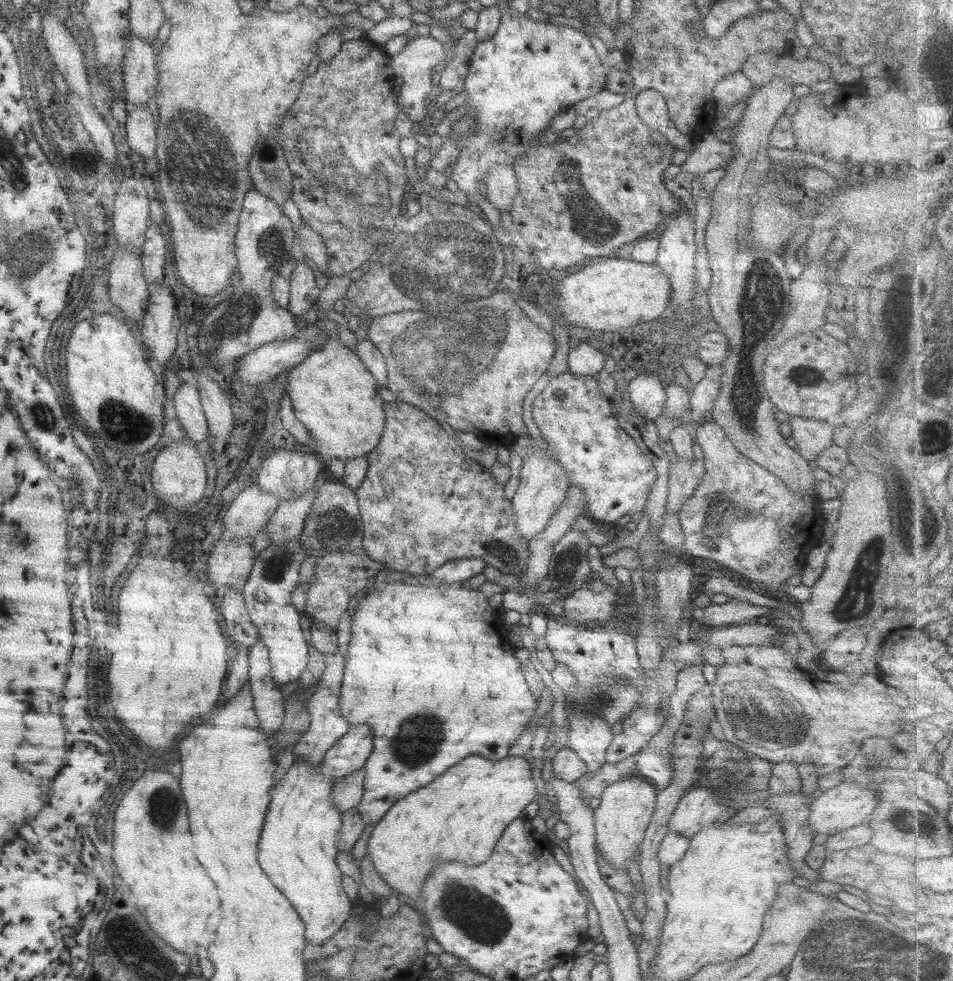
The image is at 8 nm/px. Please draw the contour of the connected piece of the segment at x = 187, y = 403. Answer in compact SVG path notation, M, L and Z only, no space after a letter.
M187 382L179 386L174 392L172 403L177 420L191 444L197 444L208 437L208 426L195 383Z

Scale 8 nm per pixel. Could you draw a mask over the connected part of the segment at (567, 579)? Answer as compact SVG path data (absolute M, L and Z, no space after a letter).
M568 529L553 545L546 577L551 581L553 592L559 596L569 596L581 588L592 574L586 562L587 548L590 542L578 529Z

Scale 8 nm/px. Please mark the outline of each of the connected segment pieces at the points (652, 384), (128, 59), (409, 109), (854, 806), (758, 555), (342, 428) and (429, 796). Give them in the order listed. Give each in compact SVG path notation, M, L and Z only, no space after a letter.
M645 373L645 375L636 375L628 382L627 392L628 398L634 410L644 417L645 420L654 421L662 414L662 406L665 400L665 376L656 376L653 373Z
M128 33L128 43L122 60L122 98L128 106L145 106L158 92L156 55L146 40Z
M415 36L407 41L402 51L390 57L389 68L391 68L391 72L401 88L396 104L398 109L408 115L411 122L418 122L424 117L425 98L429 96L432 87L431 68L439 64L439 62L449 62L453 53L452 48L446 50L445 45L430 36Z
M840 782L833 788L823 788L811 801L807 822L811 833L835 835L867 821L875 806L875 792L859 790L857 786Z
M703 422L700 426L697 426L695 430L695 444L698 444L703 452L703 462L704 462L704 473L701 475L697 486L694 488L691 496L683 502L681 508L676 513L678 518L680 529L682 530L683 542L682 547L686 554L686 559L690 560L694 564L699 564L702 560L713 560L721 566L725 566L741 576L745 576L747 580L750 580L754 588L759 590L769 589L786 589L787 586L785 581L789 577L793 577L802 570L801 561L804 559L804 556L809 552L810 548L816 547L819 542L823 542L820 537L821 534L821 525L825 522L823 521L820 512L821 501L811 494L796 494L791 492L788 489L788 485L785 485L783 481L777 479L770 472L767 472L765 468L761 468L760 464L755 464L752 460L745 458L740 452L736 451L736 448L732 446L731 442L725 437L721 428L711 422Z
M333 336L327 338L321 349L315 349L305 359L290 368L287 384L281 391L290 398L295 418L306 428L313 445L312 452L326 465L333 458L347 462L350 458L365 457L379 443L384 425L384 403L377 394L377 385L372 374L363 367L354 351Z
M467 756L465 760L461 760L459 764L455 764L453 768L449 768L447 772L443 772L441 776L437 776L431 784L427 784L425 788L419 788L415 792L407 794L405 797L401 797L399 802L394 802L391 808L385 812L382 818L373 826L373 830L369 832L369 837L367 838L365 855L371 866L378 872L381 876L381 880L388 884L388 887L393 894L403 893L403 896L410 898L414 902L419 902L419 888L425 880L425 876L429 876L429 872L437 866L437 864L443 864L443 862L461 862L461 864L481 864L485 862L485 858L491 854L495 842L499 840L501 832L505 830L505 827L510 824L510 822L521 815L521 811L533 800L535 800L536 790L534 789L534 784L532 778L530 777L530 764L527 763L521 757L505 757L499 762L489 762L481 756Z

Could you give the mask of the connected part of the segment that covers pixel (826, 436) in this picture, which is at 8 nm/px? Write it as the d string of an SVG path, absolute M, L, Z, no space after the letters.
M789 417L787 424L791 427L790 438L795 441L795 450L797 454L804 458L807 462L815 461L817 455L832 445L832 427L823 422L813 419L805 419L799 417Z

